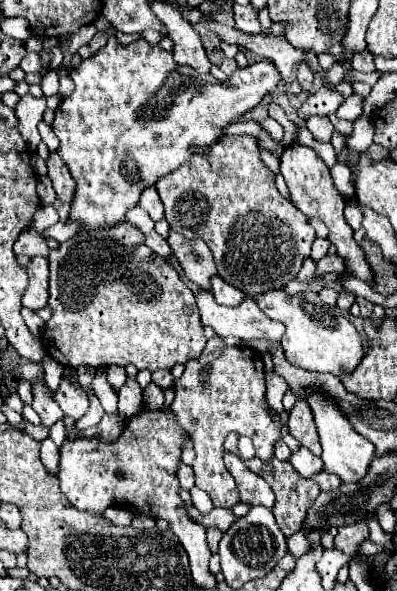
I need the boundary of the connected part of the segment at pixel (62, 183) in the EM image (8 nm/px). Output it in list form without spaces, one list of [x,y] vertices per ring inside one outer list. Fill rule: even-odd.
[[[50,152],[46,164],[48,164],[48,178],[54,184],[58,200],[60,202],[70,202],[72,196],[74,196],[74,190],[76,190],[76,184],[74,184],[74,178],[72,178],[70,170],[66,168],[66,164],[60,160],[60,156],[56,152]]]

